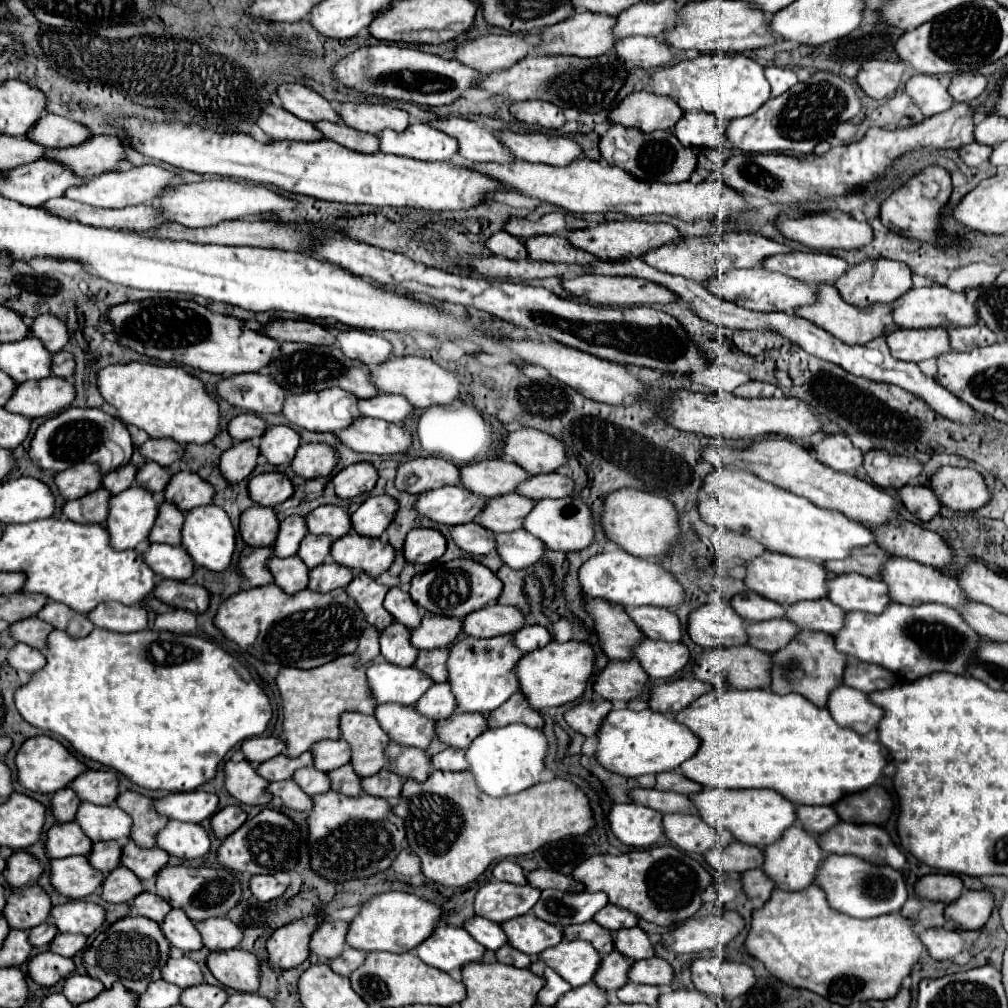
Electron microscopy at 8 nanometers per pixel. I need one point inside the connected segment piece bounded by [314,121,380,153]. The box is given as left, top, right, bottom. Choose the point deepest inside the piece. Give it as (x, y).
(362, 142)

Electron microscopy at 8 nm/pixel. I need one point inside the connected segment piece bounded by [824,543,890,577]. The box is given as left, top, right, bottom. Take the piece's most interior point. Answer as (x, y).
(869, 561)

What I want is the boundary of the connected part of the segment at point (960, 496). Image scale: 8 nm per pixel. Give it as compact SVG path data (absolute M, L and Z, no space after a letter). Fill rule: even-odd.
M942 467L930 477L930 487L940 503L954 511L976 511L990 501L990 491L974 469Z

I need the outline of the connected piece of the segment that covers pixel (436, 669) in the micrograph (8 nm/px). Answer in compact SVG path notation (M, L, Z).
M432 649L432 651L420 651L418 659L414 661L412 667L418 667L418 671L426 671L434 683L442 683L448 673L446 673L446 659L448 659L448 649Z

